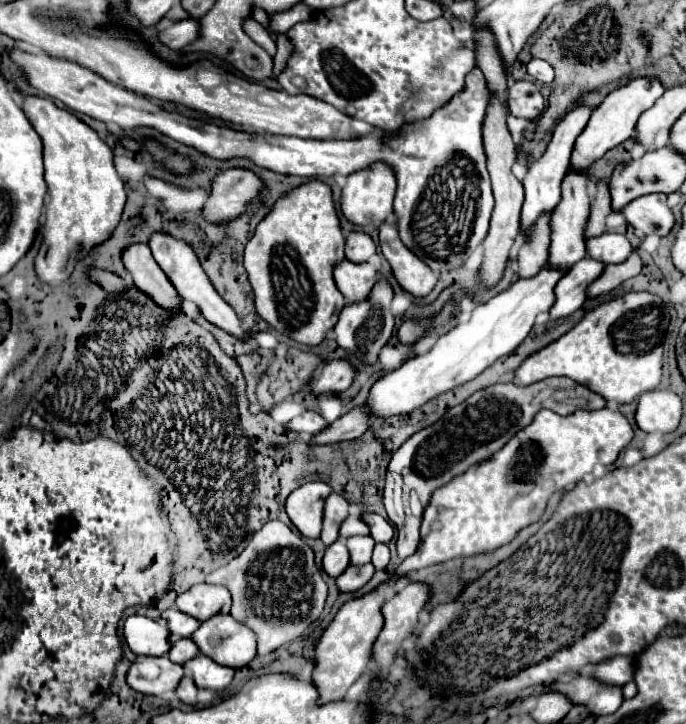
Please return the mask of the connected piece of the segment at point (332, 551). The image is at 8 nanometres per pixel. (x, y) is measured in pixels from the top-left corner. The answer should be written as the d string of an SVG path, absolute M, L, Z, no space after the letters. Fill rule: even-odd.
M337 540L331 546L327 546L325 556L323 556L323 570L331 576L337 578L345 568L349 566L349 552L345 546L345 540Z

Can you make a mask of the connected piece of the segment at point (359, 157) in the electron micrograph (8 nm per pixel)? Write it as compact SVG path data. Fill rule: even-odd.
M11 50L11 58L23 66L29 82L35 88L53 100L61 100L73 112L81 112L103 122L113 122L123 130L153 128L163 136L191 146L215 160L247 158L259 168L305 178L331 176L335 172L347 176L367 168L373 160L393 164L397 172L395 214L399 236L407 248L411 248L437 272L451 270L453 266L461 264L461 260L467 258L467 252L473 252L475 246L487 236L489 216L493 212L493 192L481 130L487 106L491 104L491 90L477 64L465 76L465 88L423 120L403 124L393 132L375 128L375 132L361 134L351 140L311 140L299 136L247 132L189 118L177 110L169 112L153 104L149 98L111 84L95 72L69 60L29 54L23 50Z

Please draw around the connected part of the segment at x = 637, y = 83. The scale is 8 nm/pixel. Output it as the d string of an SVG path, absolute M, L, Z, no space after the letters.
M635 78L629 84L613 90L603 100L603 104L593 110L593 114L591 114L585 130L579 134L579 138L575 142L575 148L573 148L573 154L571 154L571 168L577 170L577 172L587 174L587 170L599 158L603 158L609 148L615 148L621 142L625 142L627 138L631 138L633 130L635 130L635 124L637 124L637 118L641 116L641 112L647 110L647 108L651 108L655 104L655 100L663 92L665 92L665 88L657 80L651 80L651 78Z

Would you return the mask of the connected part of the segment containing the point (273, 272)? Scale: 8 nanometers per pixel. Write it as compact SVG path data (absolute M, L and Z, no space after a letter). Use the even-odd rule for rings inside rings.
M309 180L297 188L285 192L271 206L269 214L257 224L253 238L245 246L245 268L249 272L249 282L255 290L255 308L261 318L265 318L275 330L291 336L301 344L315 346L319 344L327 330L335 326L337 316L343 308L343 296L333 280L333 266L347 256L353 262L367 262L375 254L375 242L365 232L349 232L347 240L343 238L339 212L333 202L333 190L321 180Z

